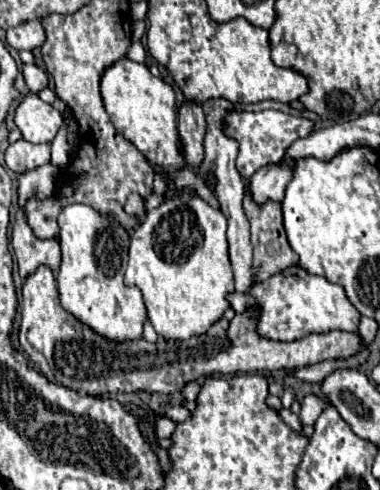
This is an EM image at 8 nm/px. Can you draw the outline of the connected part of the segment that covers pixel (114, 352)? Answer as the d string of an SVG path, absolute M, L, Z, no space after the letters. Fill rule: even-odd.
M38 266L36 272L26 276L22 284L22 322L18 338L24 352L48 380L86 394L118 394L130 390L172 394L200 376L284 368L294 370L318 364L322 360L348 360L364 348L358 332L330 330L324 334L308 334L296 342L274 342L258 336L254 332L254 324L256 318L248 312L248 316L234 316L230 320L230 328L224 338L200 334L188 340L160 338L154 344L144 338L114 342L66 312L60 306L52 270L48 266Z

